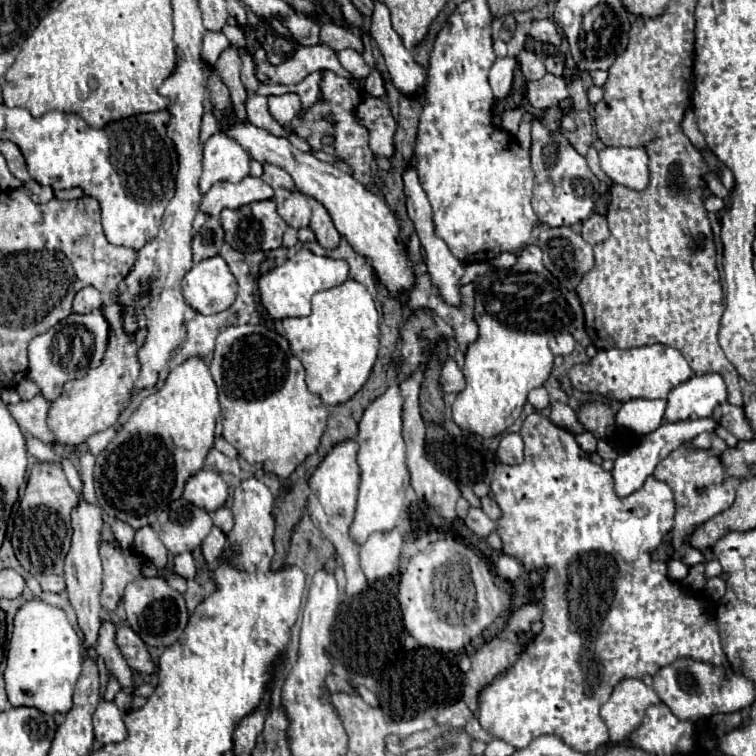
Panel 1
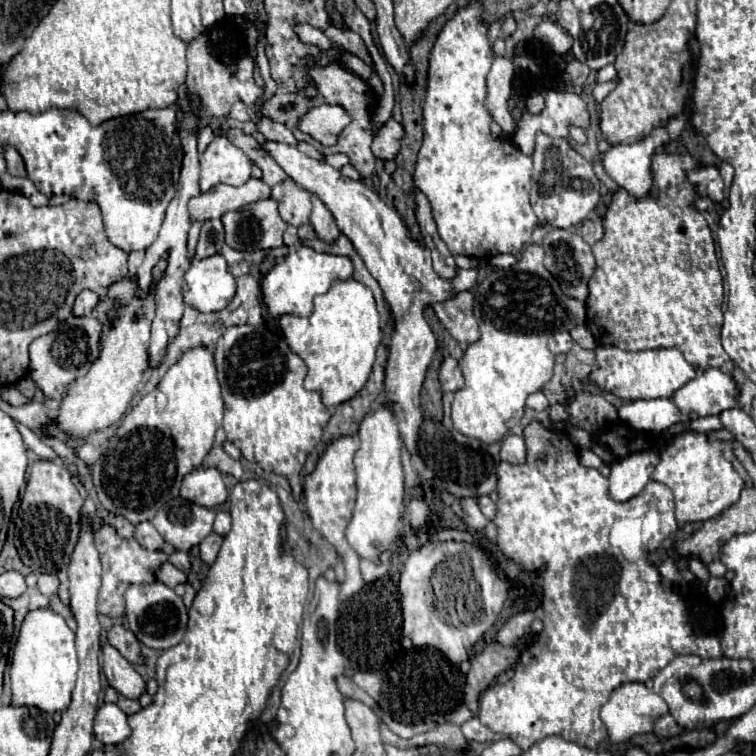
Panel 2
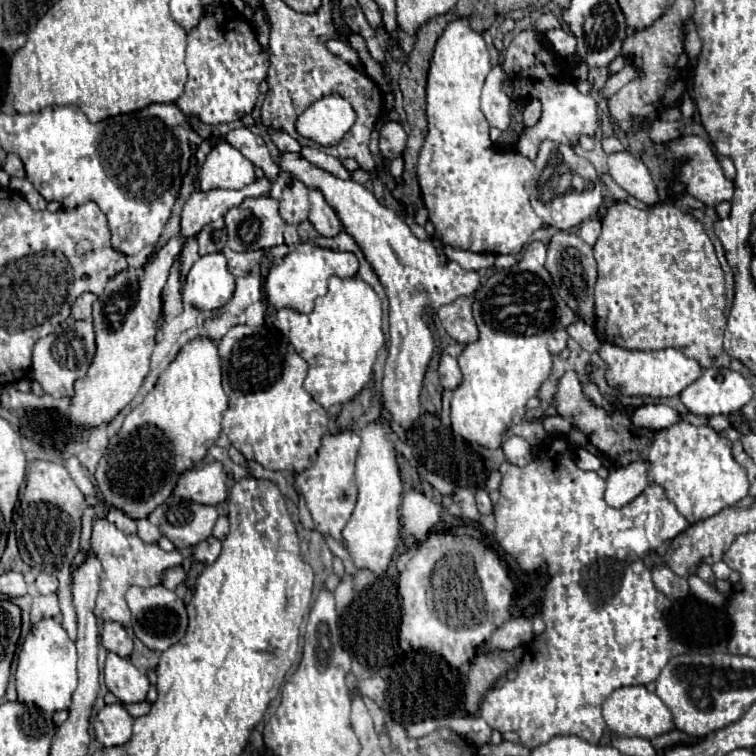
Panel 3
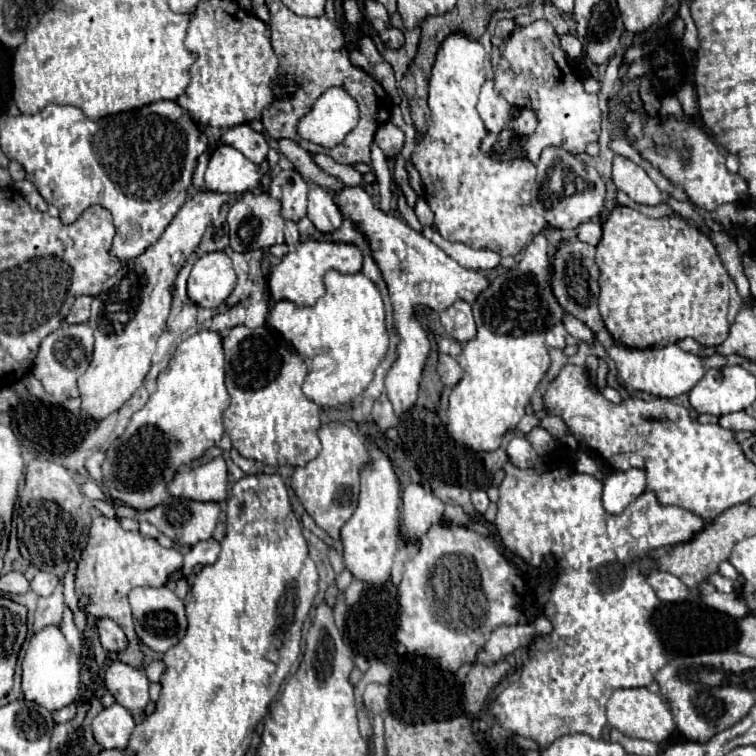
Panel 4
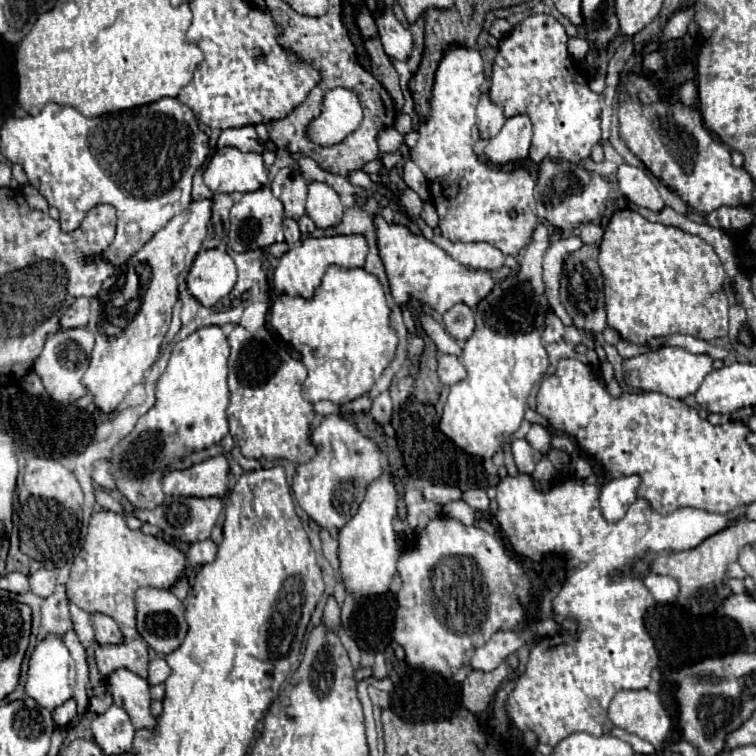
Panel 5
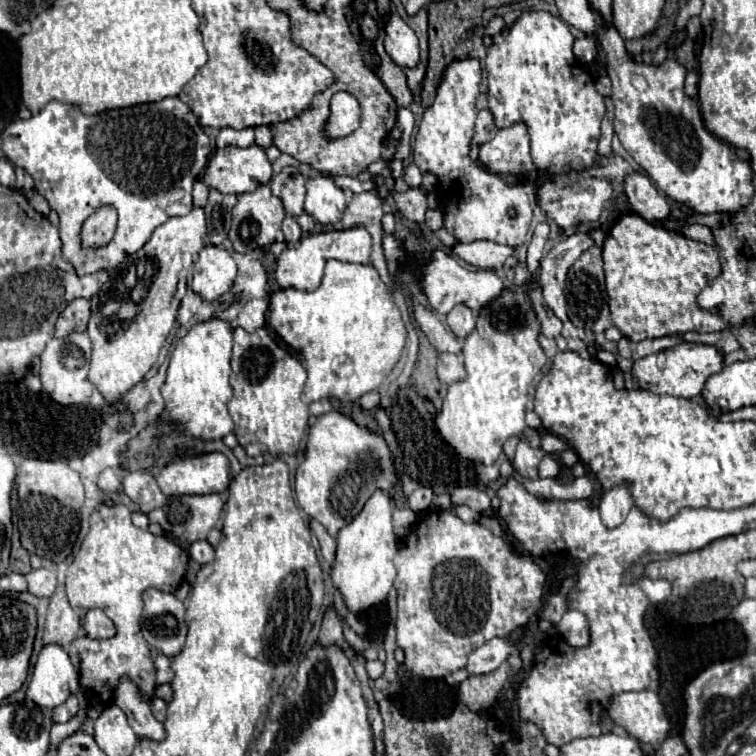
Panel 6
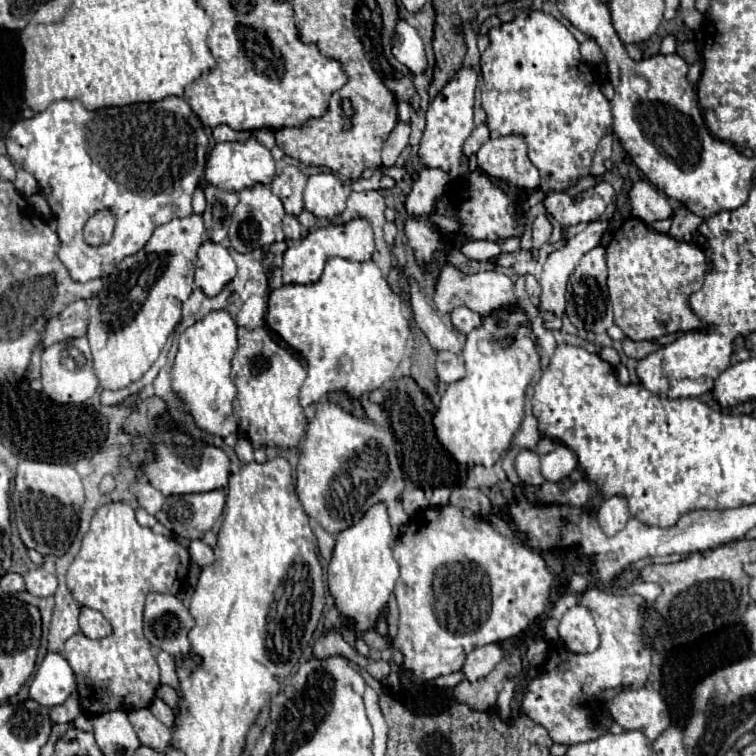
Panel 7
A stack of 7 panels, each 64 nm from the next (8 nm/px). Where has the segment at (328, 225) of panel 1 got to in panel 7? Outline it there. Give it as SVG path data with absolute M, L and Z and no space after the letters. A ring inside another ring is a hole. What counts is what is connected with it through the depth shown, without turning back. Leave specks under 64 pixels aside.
M322 172L308 178L304 190L304 208L318 218L334 218L346 206L346 186L332 174Z

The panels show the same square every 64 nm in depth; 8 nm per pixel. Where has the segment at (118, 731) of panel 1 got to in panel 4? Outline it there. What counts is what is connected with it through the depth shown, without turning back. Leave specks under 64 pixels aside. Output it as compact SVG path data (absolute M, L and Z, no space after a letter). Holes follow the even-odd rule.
M112 704L92 720L92 734L102 748L124 750L130 742L134 726L132 714L120 704Z

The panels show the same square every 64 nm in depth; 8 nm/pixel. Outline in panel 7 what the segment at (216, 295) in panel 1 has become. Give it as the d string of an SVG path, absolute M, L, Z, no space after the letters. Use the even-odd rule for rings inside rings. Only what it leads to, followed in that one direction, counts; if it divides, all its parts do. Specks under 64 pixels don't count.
M206 240L198 250L198 264L194 282L206 296L216 296L236 276L236 262L228 248Z

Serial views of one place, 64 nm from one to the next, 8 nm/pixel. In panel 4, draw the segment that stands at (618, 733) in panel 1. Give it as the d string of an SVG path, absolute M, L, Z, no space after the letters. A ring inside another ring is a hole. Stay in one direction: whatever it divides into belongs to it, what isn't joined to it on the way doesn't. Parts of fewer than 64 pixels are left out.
M630 688L630 690L616 690L608 704L606 704L606 716L608 716L608 724L612 728L618 728L620 732L624 732L626 736L634 736L634 738L642 738L642 740L650 740L654 744L664 744L670 734L674 732L674 720L670 710L666 708L666 704L662 702L662 698L654 692L650 692L648 688Z

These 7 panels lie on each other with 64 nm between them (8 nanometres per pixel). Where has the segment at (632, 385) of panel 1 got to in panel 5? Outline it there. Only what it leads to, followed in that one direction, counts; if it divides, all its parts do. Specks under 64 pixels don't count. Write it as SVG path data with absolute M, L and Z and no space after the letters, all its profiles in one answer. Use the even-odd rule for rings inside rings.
M660 348L656 352L626 360L624 370L630 382L634 380L634 374L638 376L638 388L644 392L660 392L672 398L686 398L690 394L696 394L706 374L714 370L714 358L708 354L692 354L686 348Z

